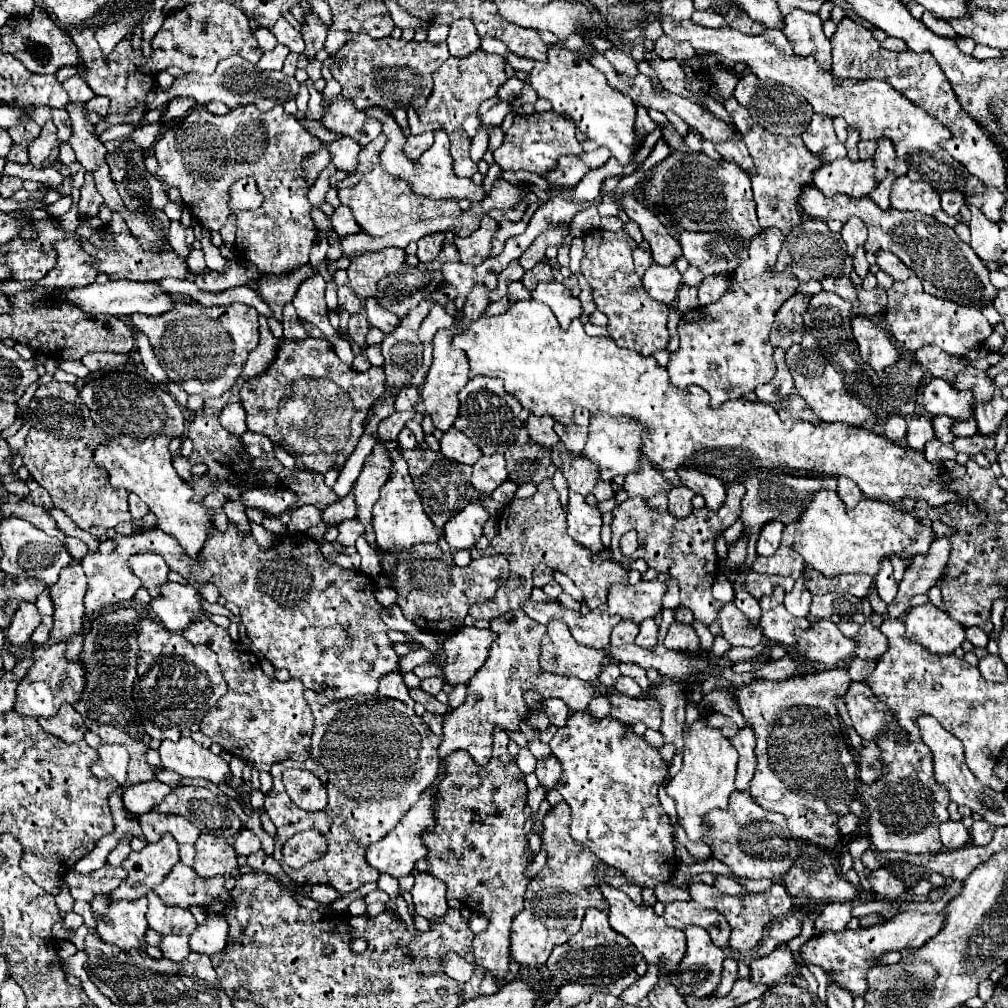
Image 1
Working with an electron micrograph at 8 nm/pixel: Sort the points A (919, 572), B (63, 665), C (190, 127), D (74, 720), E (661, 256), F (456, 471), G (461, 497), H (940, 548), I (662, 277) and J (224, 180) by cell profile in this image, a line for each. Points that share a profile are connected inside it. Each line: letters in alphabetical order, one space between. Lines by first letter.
A H
B
C J
D
E
F G
I

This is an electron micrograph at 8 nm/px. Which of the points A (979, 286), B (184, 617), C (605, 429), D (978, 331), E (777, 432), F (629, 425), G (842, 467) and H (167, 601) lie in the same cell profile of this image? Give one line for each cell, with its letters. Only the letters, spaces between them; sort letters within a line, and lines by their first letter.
A
B H
C F
D
E G

